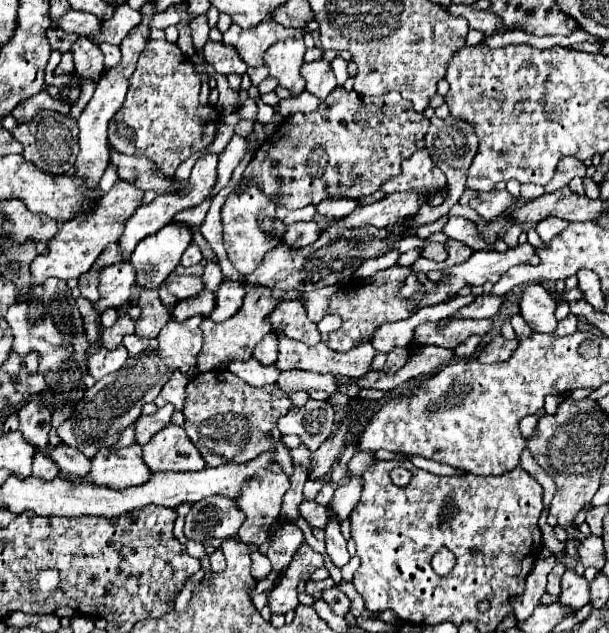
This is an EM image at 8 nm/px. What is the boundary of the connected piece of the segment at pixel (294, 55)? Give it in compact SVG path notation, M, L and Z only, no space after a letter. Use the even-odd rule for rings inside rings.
M303 37L279 41L273 47L269 47L263 55L271 77L275 77L279 85L289 89L293 95L299 95L305 89L305 79L301 77L301 67L305 63L303 55Z

